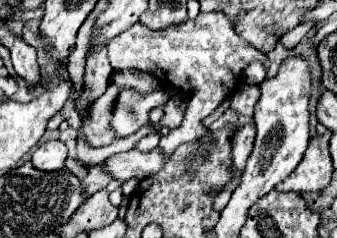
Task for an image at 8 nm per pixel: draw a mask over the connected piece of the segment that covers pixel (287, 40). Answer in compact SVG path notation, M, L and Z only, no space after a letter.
M306 22L303 24L299 24L292 31L286 33L281 39L280 42L285 46L286 49L293 49L308 33L309 29L313 28L316 25L315 22Z

